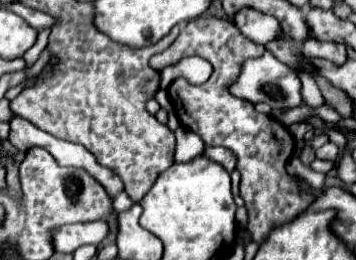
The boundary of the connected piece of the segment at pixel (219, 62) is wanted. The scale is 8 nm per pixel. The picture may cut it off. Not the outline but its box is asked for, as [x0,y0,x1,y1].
[149,16,313,244]

